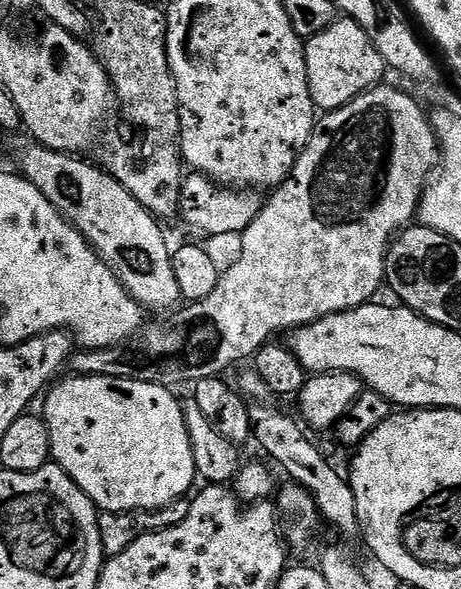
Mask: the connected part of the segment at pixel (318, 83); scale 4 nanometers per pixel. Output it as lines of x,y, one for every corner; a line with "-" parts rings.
337,20
321,36
306,39
307,75
309,92
320,111
340,110
359,94
380,85
379,78
385,71
381,52
369,40
367,33
350,20

